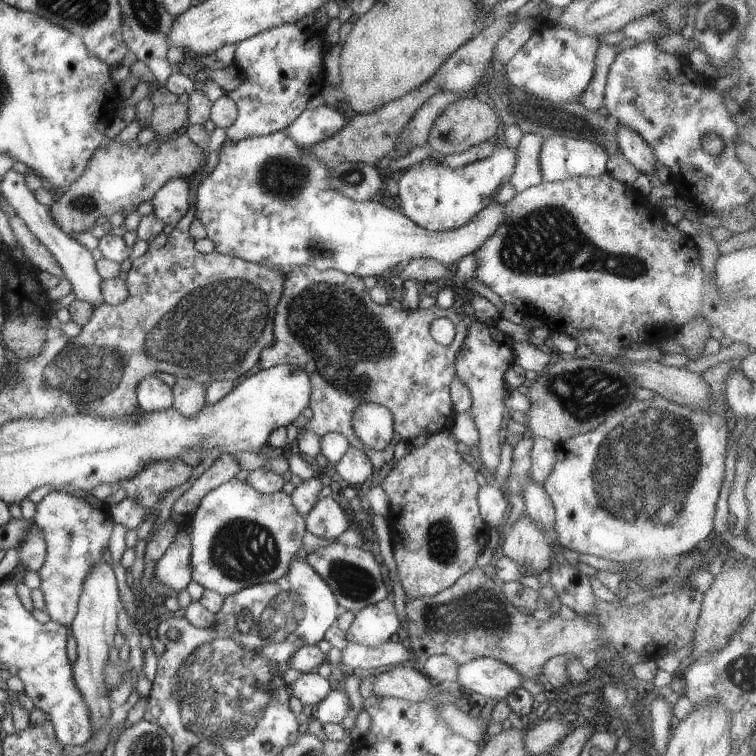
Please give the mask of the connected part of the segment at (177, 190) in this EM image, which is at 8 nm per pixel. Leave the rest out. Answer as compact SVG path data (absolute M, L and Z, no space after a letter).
M183 177L170 178L151 197L153 214L164 224L176 223L189 210L189 188Z

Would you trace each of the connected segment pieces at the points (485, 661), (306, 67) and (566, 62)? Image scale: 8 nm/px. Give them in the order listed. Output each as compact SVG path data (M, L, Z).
M477 657L458 665L456 675L463 690L470 689L497 701L503 700L523 681L512 666L491 657Z
M295 23L280 24L235 44L234 66L243 74L244 80L226 95L235 103L235 122L225 129L227 139L238 141L250 136L266 135L280 131L292 124L307 106L306 102L317 95L325 84L322 56L325 53L325 41L322 34L315 35L312 31L299 29Z
M540 20L530 38L504 65L506 79L528 95L550 103L577 102L593 74L594 56L600 39L585 36L559 24Z

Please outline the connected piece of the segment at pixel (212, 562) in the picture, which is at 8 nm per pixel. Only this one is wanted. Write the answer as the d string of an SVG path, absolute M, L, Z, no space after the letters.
M233 478L210 490L186 520L190 528L190 577L199 586L218 592L222 597L246 586L270 583L287 572L290 560L302 546L304 517L296 511L290 495L283 490L271 494L257 492L247 483Z

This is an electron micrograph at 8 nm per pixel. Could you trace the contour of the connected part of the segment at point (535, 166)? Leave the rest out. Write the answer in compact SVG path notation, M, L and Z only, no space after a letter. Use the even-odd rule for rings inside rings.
M533 133L522 134L516 146L515 168L509 178L509 183L517 193L542 181L538 160L543 141L542 136Z

